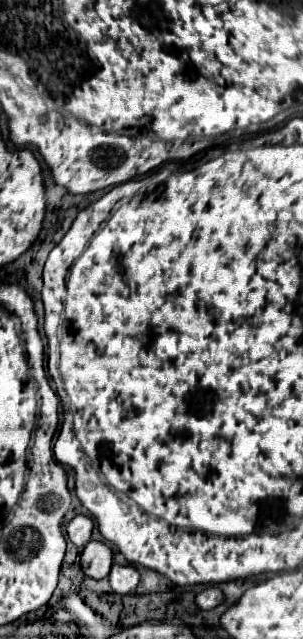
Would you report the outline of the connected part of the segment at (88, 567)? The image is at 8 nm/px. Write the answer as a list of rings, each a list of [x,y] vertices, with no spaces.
[[[89,541],[81,553],[81,567],[87,577],[91,579],[103,579],[109,575],[113,563],[111,549],[105,543]]]

